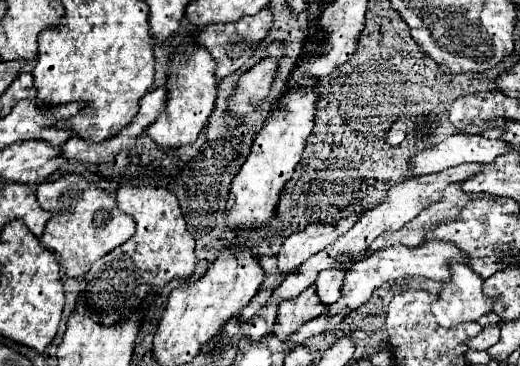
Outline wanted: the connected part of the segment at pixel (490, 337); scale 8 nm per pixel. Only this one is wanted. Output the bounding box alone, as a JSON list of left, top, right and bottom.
[466,324,500,350]

